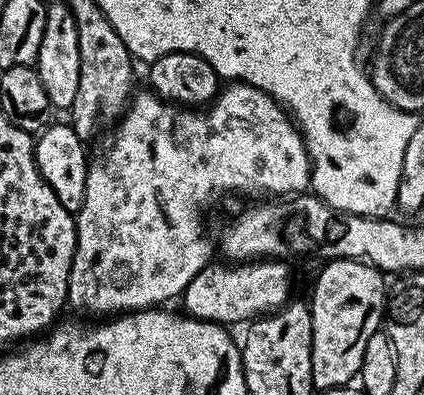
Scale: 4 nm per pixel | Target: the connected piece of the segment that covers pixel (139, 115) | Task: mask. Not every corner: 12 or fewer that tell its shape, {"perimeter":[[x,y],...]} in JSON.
{"perimeter":[[137,91],[88,165],[67,307],[164,306],[223,192],[303,193],[288,113]]}

